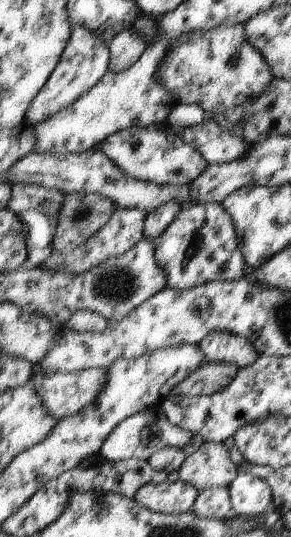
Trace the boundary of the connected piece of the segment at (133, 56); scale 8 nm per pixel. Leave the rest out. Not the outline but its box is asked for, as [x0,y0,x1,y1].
[108,25,147,73]

